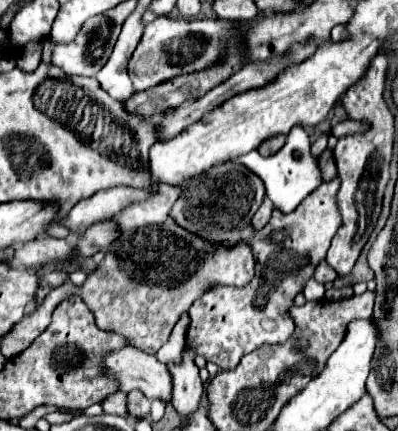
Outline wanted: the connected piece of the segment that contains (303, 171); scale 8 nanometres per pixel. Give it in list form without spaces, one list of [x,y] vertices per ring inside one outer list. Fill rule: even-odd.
[[[294,127],[286,137],[286,145],[272,157],[262,157],[258,151],[254,151],[254,153],[246,153],[234,161],[246,165],[252,173],[262,177],[262,181],[266,185],[266,195],[270,197],[270,201],[276,207],[280,207],[286,213],[294,211],[308,193],[318,189],[318,185],[322,185],[318,157],[312,155],[312,141],[302,127]]]

